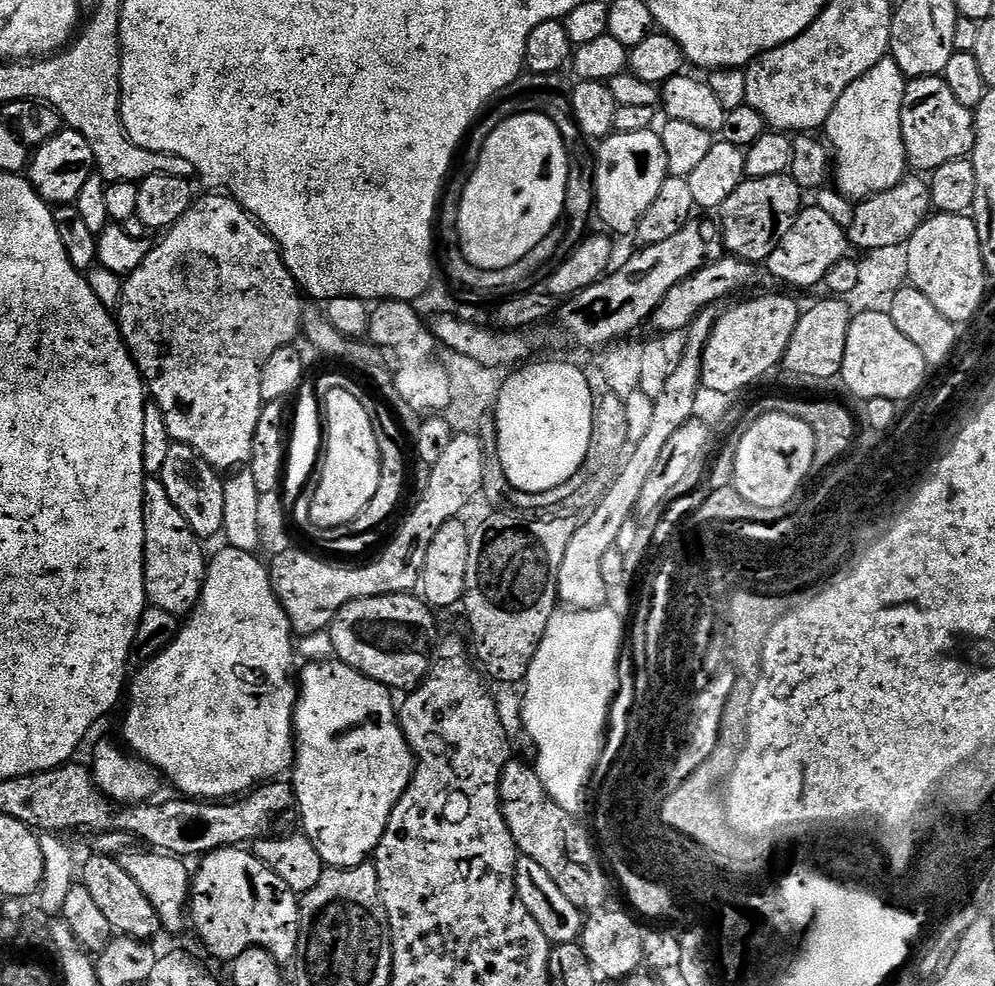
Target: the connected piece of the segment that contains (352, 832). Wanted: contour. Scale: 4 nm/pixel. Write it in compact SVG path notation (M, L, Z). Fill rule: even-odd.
M329 658L319 662L308 662L298 672L298 695L296 697L296 718L294 721L294 764L296 769L290 775L292 789L296 791L296 807L298 809L298 820L302 825L303 835L307 836L316 845L318 854L324 859L328 868L353 868L365 863L375 853L380 844L382 834L388 825L390 814L394 806L402 798L402 794L408 788L414 771L414 753L408 747L408 740L400 728L398 719L398 708L392 705L393 693L384 684L374 682L368 676L364 676L358 670L340 663L335 658Z

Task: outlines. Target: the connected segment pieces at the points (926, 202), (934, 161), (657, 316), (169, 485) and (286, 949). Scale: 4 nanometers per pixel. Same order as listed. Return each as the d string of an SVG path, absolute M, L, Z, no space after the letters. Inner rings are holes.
M910 174L900 180L898 186L878 195L867 197L855 205L852 224L846 229L853 247L869 252L876 248L905 245L914 230L926 221L932 210L932 195L929 183L920 176ZM924 180L924 181L923 181Z
M917 76L907 81L902 102L902 136L907 163L920 174L931 174L946 162L963 160L976 141L976 118L973 109L962 106L940 76Z
M731 254L721 255L719 260L702 266L697 272L673 286L652 313L650 324L653 324L660 332L683 333L692 325L699 312L707 311L716 306L712 304L718 303L726 296L732 296L735 292L750 287L756 280L756 271L758 271L757 265L749 264L746 260L739 260L737 256Z
M172 443L166 453L166 462L158 473L162 486L166 486L166 494L170 494L170 502L178 506L178 511L186 522L190 522L190 530L202 542L209 542L215 536L219 537L224 531L226 518L226 494L224 493L224 480L221 473L213 468L198 450L185 444Z
M244 846L231 848L219 848L216 852L210 852L199 861L200 869L195 869L192 878L192 895L190 897L190 920L196 924L196 932L200 935L202 943L208 947L212 956L217 956L225 962L231 961L234 956L235 946L255 946L264 948L268 953L284 966L295 961L296 947L300 931L300 901L297 893L289 888L282 878L269 868L255 851Z

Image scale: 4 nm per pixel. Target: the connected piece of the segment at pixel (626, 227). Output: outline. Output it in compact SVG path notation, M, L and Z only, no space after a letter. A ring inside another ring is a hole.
M659 131L618 132L599 141L600 153L594 164L594 208L604 219L604 224L613 233L635 233L638 222L646 210L650 210L650 202L658 198L658 190L662 190L662 182L670 175L666 162L666 150L662 146Z

